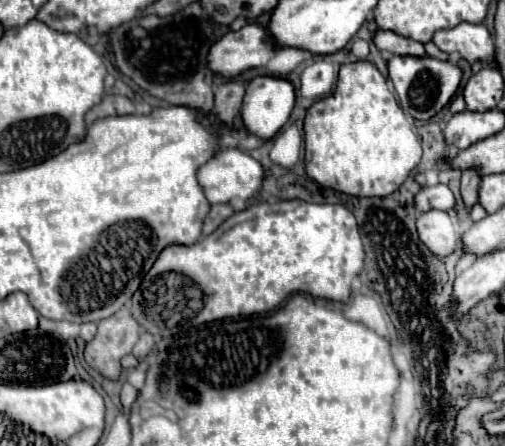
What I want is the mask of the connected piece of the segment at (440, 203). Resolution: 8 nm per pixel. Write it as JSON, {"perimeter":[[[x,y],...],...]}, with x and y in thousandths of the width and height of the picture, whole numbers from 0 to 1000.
{"perimeter":[[[861,415],[861,419],[838,419],[830,442],[822,442],[822,460],[834,478],[850,469],[877,469],[889,473],[901,464],[901,437],[885,415]]]}

